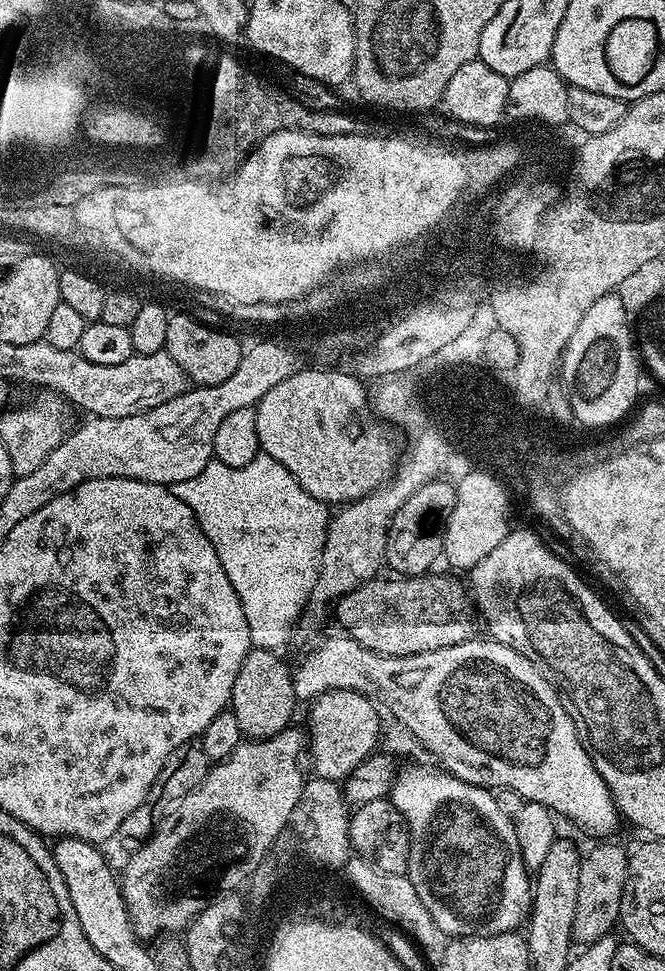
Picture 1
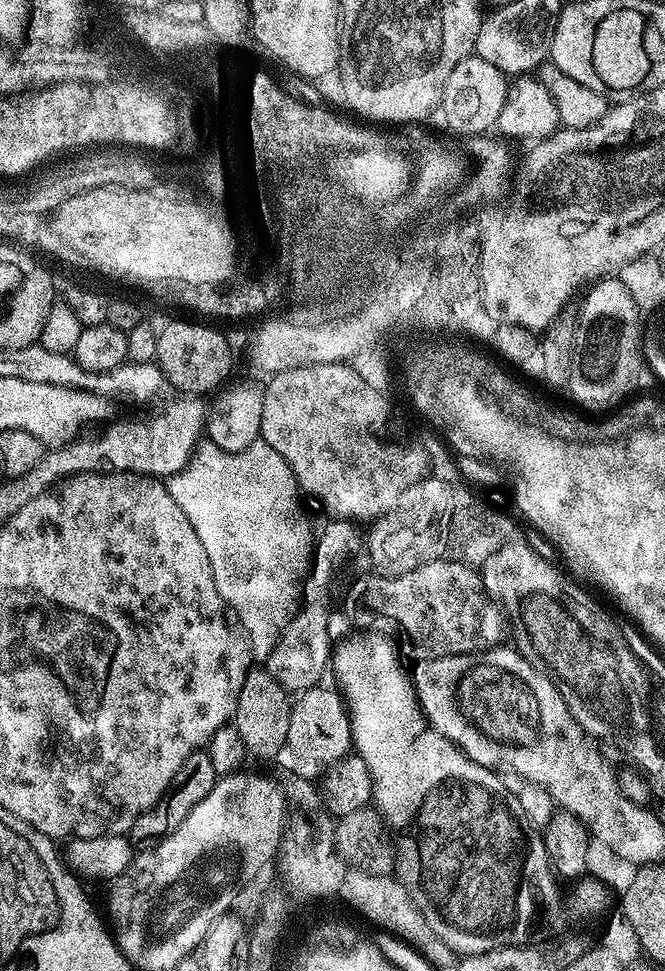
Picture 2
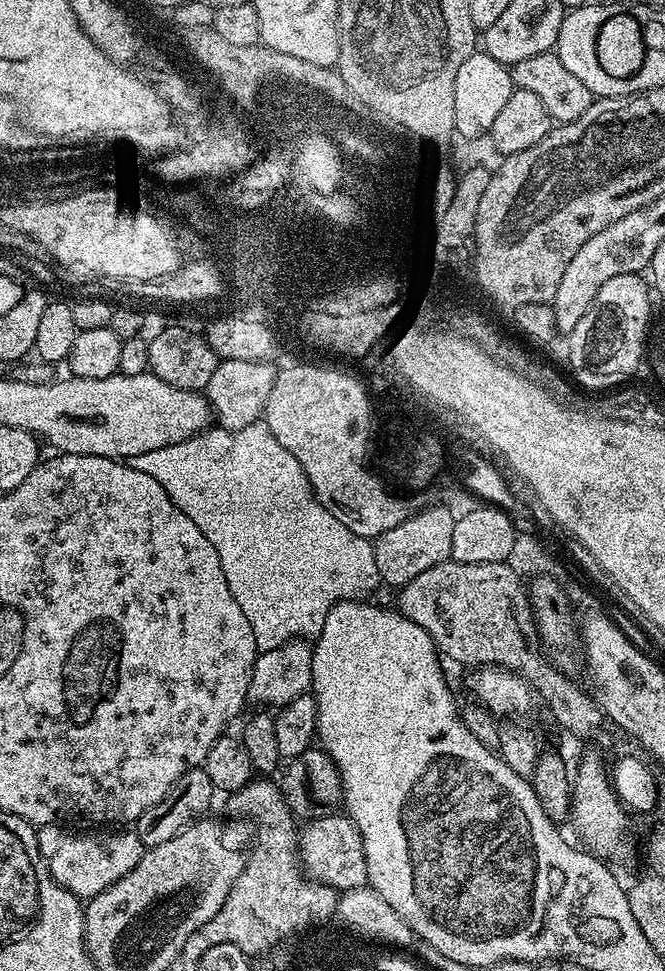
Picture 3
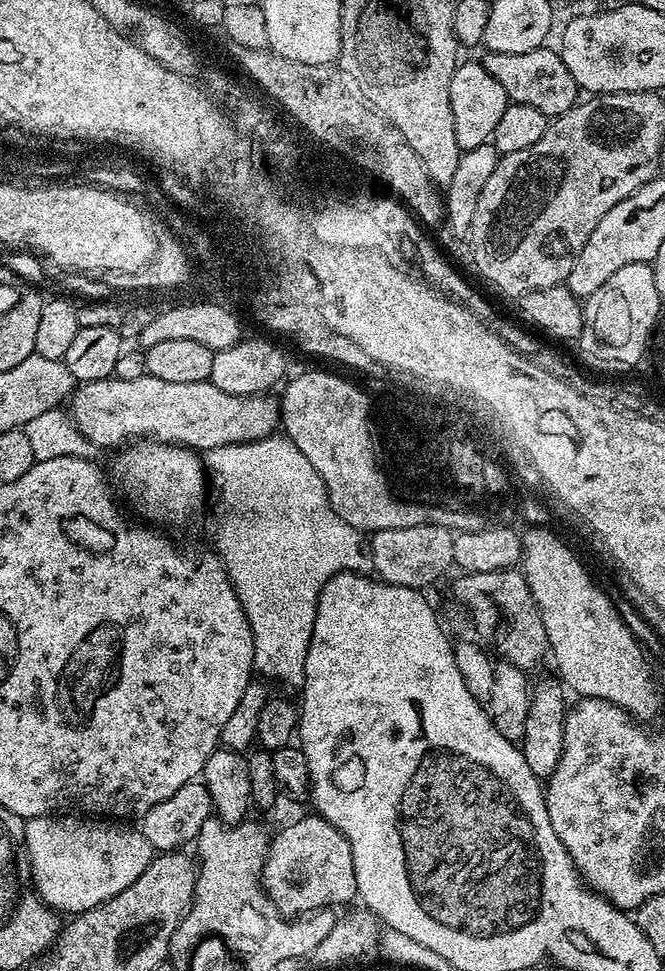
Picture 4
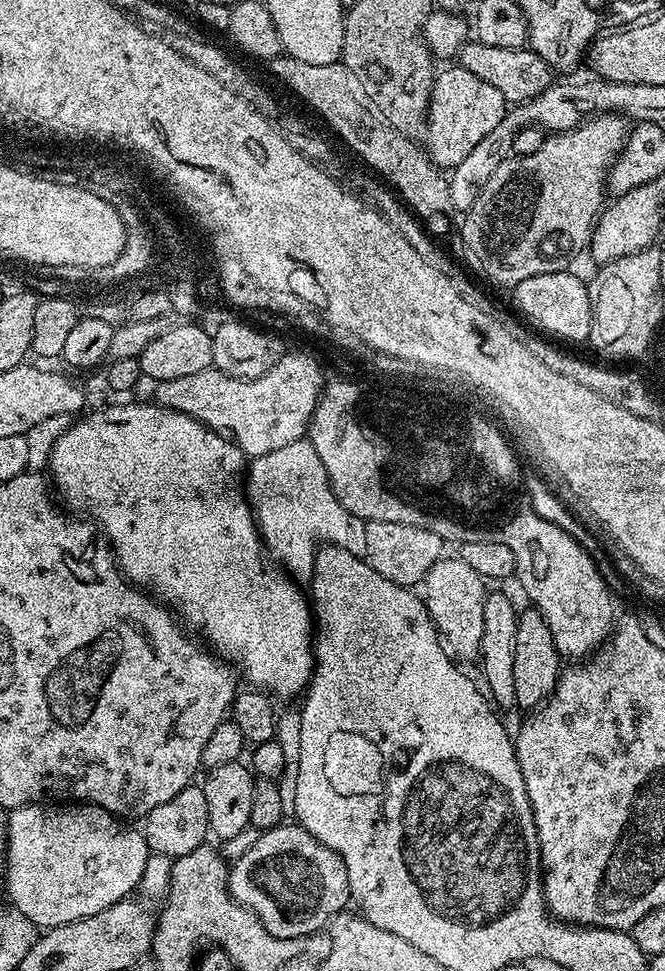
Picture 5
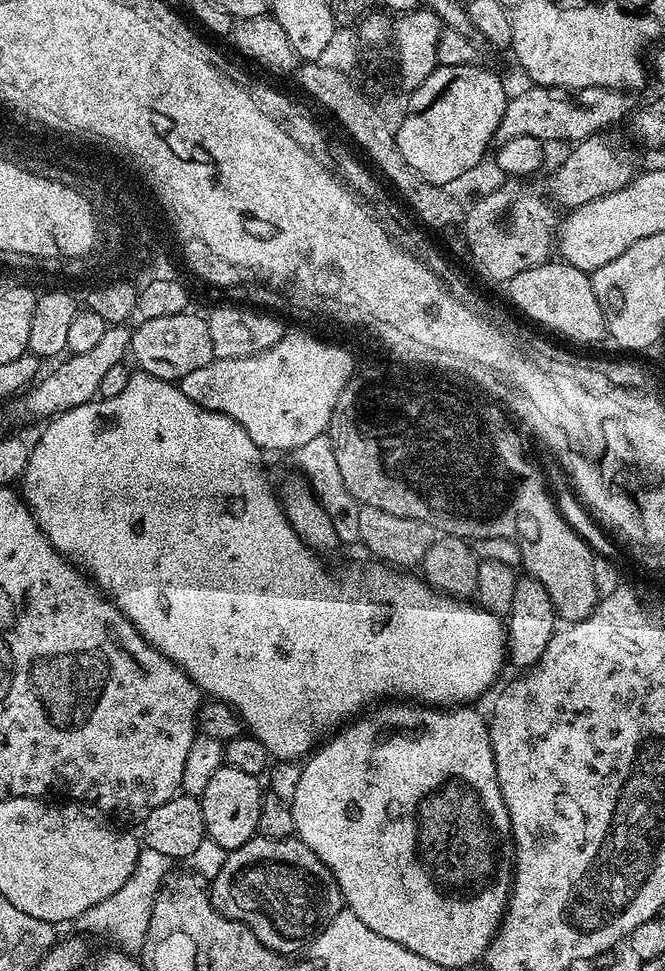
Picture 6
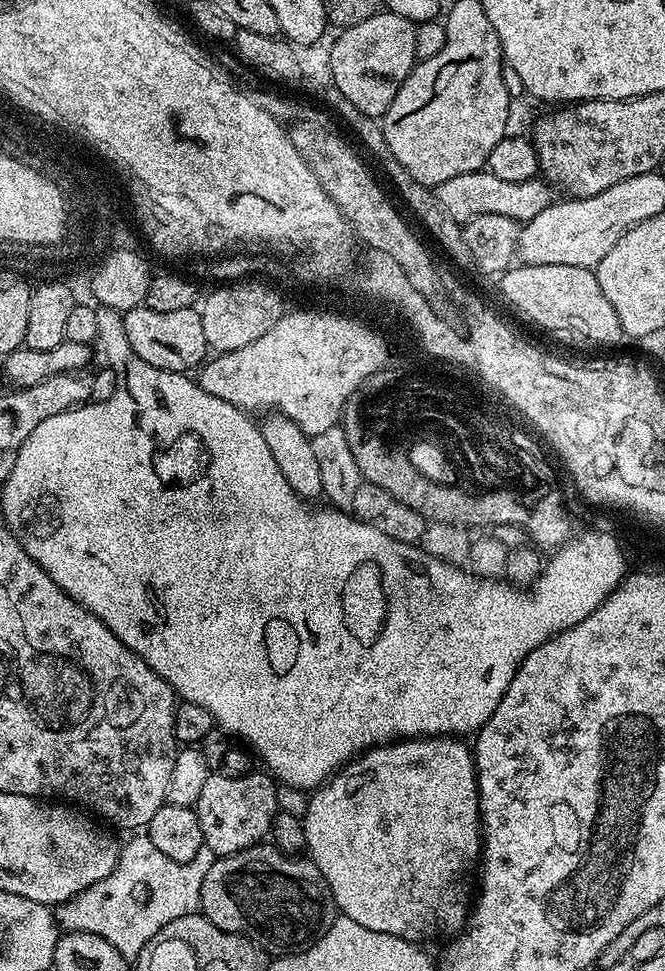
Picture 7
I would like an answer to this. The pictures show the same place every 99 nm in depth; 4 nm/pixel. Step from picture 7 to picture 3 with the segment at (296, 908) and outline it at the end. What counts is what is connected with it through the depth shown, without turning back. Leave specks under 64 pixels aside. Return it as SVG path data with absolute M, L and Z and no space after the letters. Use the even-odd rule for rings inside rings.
M331 814L305 823L298 836L298 851L308 879L317 884L330 886L340 894L368 884L362 834L358 834L356 824L347 814Z

